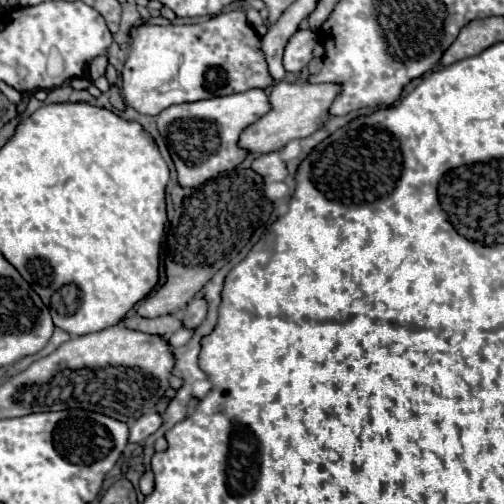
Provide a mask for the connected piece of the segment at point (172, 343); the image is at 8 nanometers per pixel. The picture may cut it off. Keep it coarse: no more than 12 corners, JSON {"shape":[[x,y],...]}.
{"shape":[[186,328],[168,338],[170,348],[182,346],[192,338],[192,330]]}

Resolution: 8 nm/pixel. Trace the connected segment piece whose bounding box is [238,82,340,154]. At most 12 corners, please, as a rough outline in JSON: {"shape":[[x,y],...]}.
{"shape":[[276,82],[270,110],[242,130],[250,154],[322,126],[338,84]]}

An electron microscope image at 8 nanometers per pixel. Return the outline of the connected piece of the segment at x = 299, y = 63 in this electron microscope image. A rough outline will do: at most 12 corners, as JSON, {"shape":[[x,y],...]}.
{"shape":[[298,30],[286,44],[284,70],[298,74],[312,60],[318,35]]}

